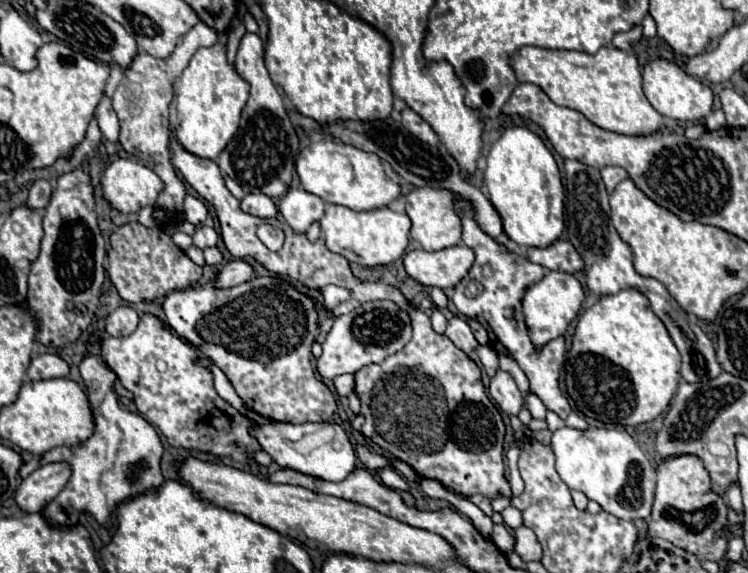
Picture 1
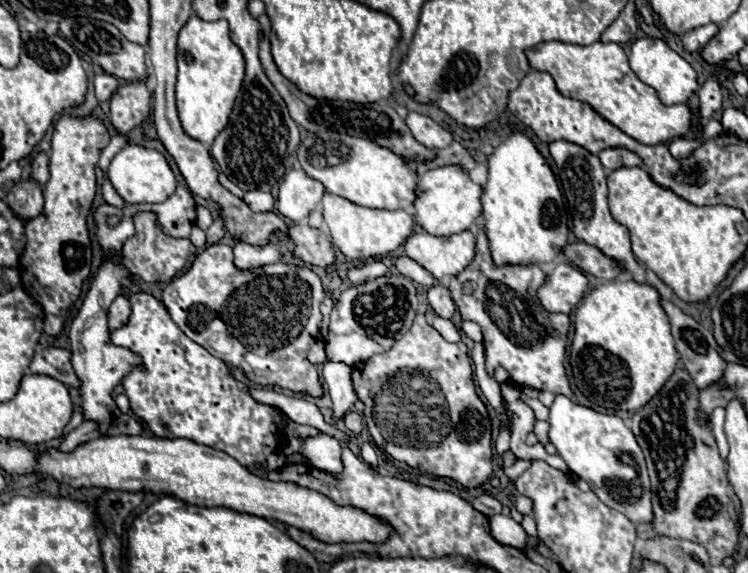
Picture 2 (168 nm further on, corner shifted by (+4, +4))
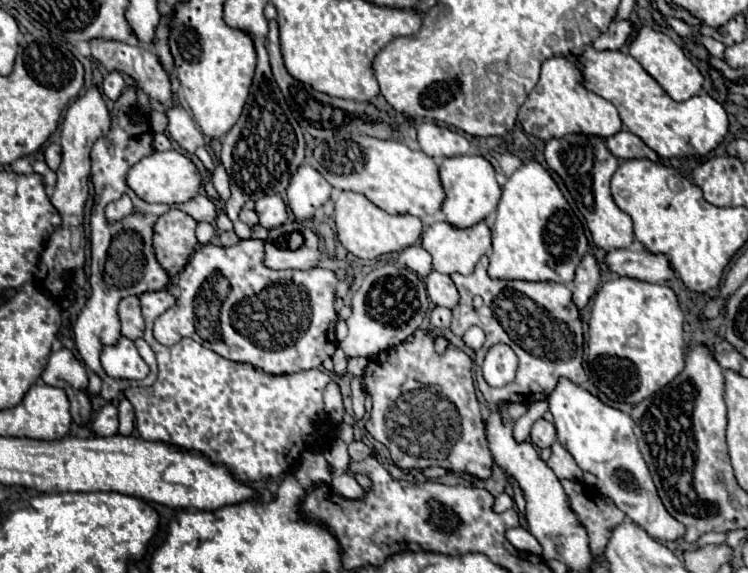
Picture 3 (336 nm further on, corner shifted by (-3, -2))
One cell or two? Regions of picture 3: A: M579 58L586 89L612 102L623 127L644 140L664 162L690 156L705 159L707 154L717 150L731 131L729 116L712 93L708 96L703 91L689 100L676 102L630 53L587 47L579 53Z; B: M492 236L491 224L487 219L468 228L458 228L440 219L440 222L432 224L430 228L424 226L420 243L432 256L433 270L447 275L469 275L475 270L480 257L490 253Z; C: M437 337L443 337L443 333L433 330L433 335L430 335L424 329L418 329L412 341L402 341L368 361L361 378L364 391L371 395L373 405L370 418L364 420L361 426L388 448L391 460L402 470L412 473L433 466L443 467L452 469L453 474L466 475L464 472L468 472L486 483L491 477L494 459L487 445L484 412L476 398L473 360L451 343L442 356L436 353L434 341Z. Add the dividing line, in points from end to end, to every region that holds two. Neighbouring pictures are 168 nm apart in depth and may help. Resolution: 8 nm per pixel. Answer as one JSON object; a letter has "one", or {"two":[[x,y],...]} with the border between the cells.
{"A":"one","B":"one","C":"one"}

